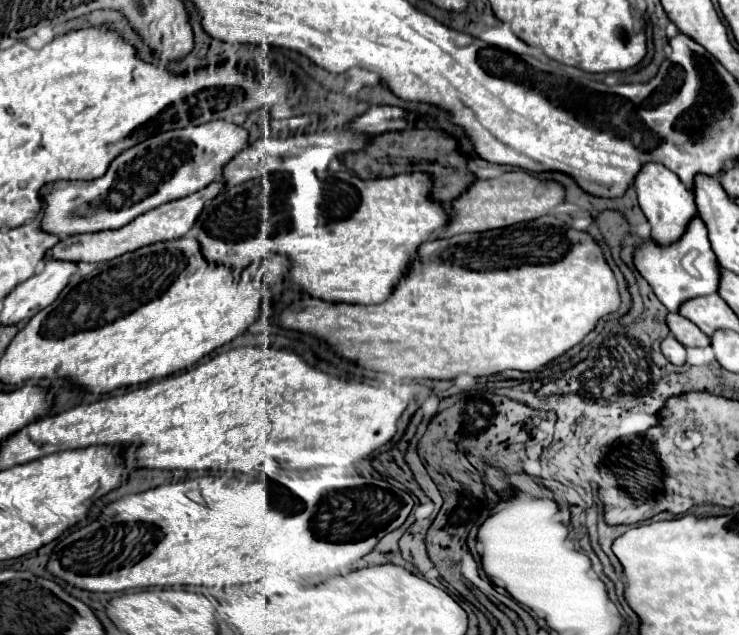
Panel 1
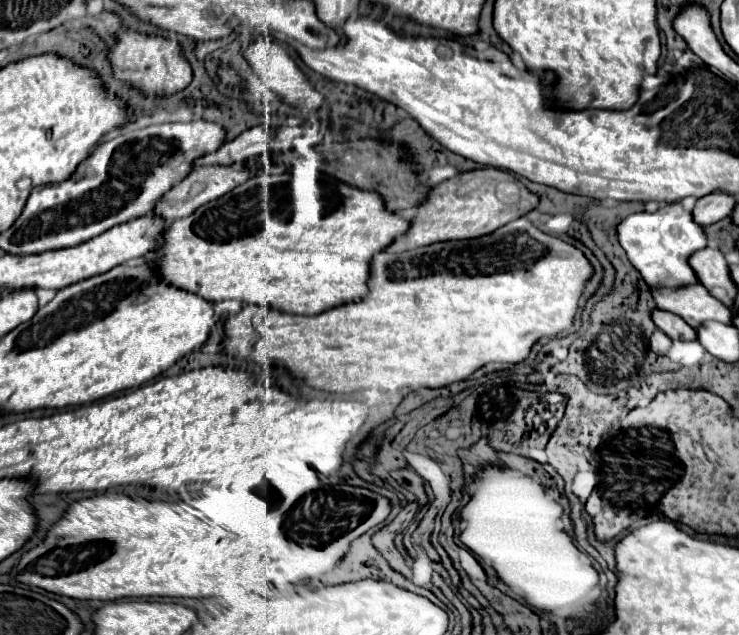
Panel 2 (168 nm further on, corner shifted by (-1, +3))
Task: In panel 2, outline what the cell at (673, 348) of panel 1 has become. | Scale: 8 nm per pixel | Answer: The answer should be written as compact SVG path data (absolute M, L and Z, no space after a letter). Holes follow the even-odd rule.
M657 329L653 335L651 335L651 339L649 339L649 347L657 353L657 355L665 355L669 349L671 349L671 339L661 331L661 329Z

